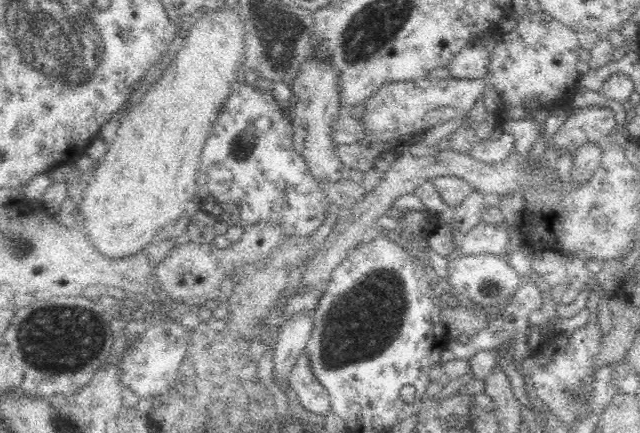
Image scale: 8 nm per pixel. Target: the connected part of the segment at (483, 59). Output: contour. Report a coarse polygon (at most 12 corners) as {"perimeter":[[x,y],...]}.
{"perimeter":[[467,45],[448,65],[449,76],[475,81],[491,52]]}

